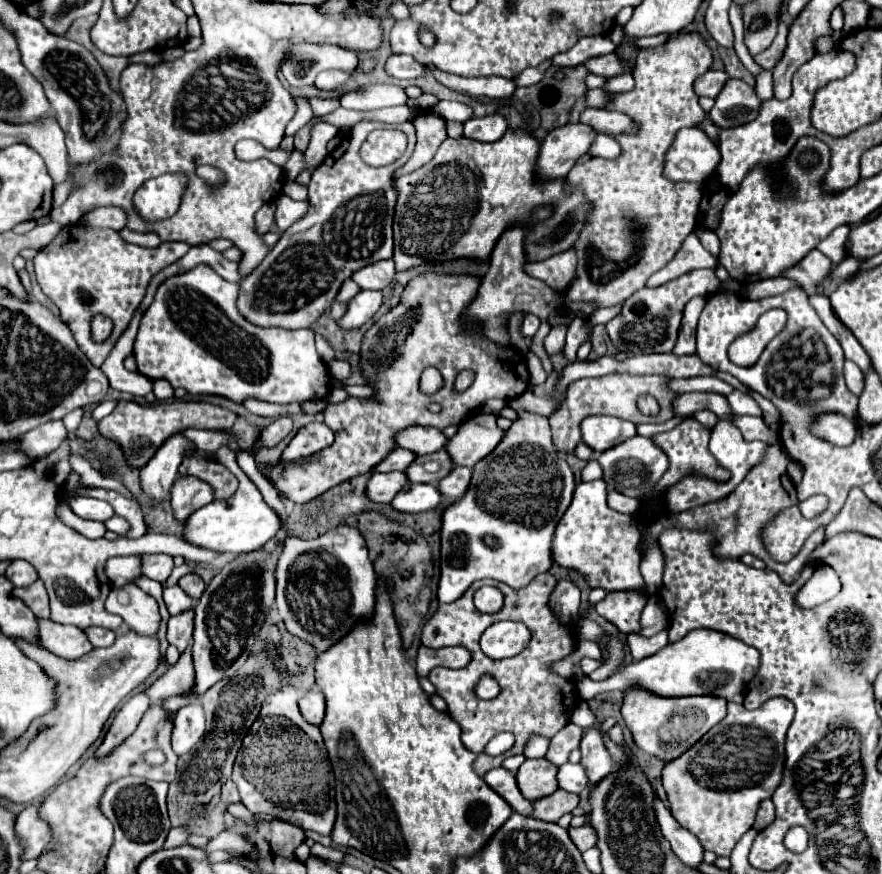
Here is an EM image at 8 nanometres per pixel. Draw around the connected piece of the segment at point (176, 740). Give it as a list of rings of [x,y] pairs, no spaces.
[[[201,704],[179,708],[173,718],[173,750],[177,756],[187,754],[205,732],[205,716]]]

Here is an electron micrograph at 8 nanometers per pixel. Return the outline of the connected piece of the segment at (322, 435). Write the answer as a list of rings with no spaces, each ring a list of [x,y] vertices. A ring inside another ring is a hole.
[[[323,422],[307,424],[307,426],[299,428],[295,438],[285,448],[281,460],[289,462],[289,460],[297,460],[301,456],[311,456],[311,454],[327,448],[331,442],[333,442],[333,432],[331,432],[331,428],[327,428],[327,424],[323,424]]]

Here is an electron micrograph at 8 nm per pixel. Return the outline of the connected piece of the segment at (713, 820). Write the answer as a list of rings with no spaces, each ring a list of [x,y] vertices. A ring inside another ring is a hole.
[[[771,698],[757,710],[747,710],[741,704],[729,704],[729,714],[715,724],[701,740],[697,740],[689,752],[679,758],[669,760],[663,768],[663,786],[669,798],[669,808],[673,818],[693,832],[705,850],[719,856],[729,856],[737,840],[753,826],[759,804],[771,798],[785,768],[785,734],[791,726],[795,708],[787,698]]]

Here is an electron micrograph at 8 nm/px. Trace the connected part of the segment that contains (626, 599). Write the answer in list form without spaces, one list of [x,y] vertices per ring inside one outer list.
[[[609,592],[597,606],[597,614],[621,632],[639,632],[639,616],[645,606],[641,592]]]

